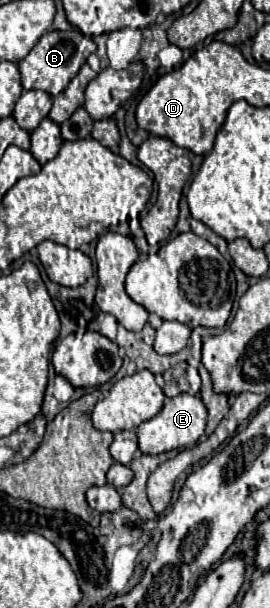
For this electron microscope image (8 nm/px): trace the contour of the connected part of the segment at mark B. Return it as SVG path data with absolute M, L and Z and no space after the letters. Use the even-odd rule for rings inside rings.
M78 29L70 31L50 31L40 37L40 41L34 45L34 49L18 63L20 75L22 75L22 87L24 89L40 89L46 91L48 95L56 97L62 93L70 79L78 73L78 69L86 63L88 55L96 51L96 45L92 39L88 39L84 33Z

